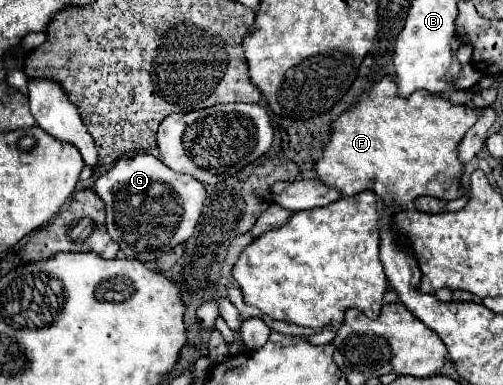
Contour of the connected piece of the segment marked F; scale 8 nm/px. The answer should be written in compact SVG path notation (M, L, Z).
M384 77L372 84L370 90L358 96L358 100L342 112L330 124L330 140L322 148L322 158L314 164L316 178L336 188L342 196L354 196L364 190L374 190L386 206L408 208L420 196L432 196L440 200L458 198L458 182L464 174L464 164L458 160L456 148L464 138L468 128L478 118L472 106L452 104L442 96L428 96L424 92L414 92L406 100L396 94L396 83L391 77Z

